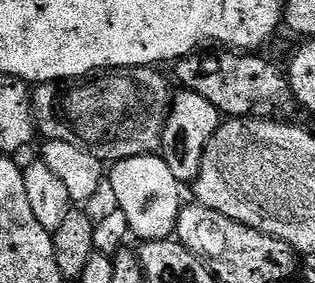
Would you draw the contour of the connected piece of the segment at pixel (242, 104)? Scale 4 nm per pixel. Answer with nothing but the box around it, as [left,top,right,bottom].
[173,51,293,118]

